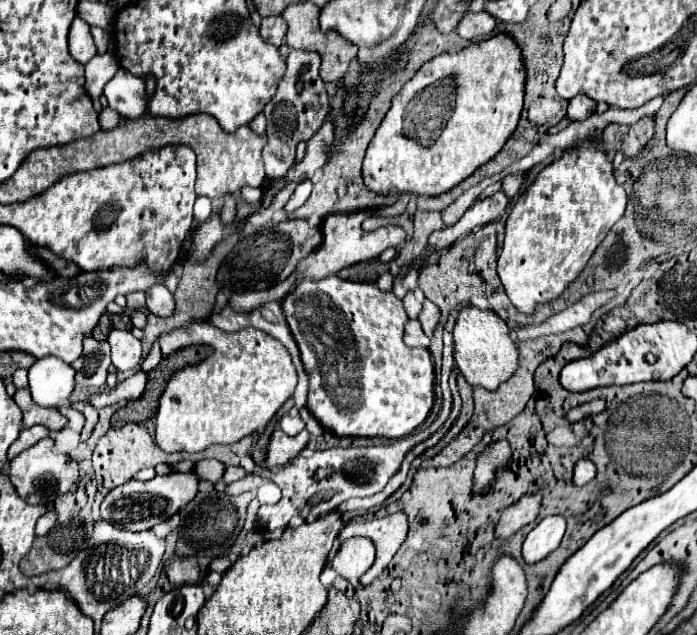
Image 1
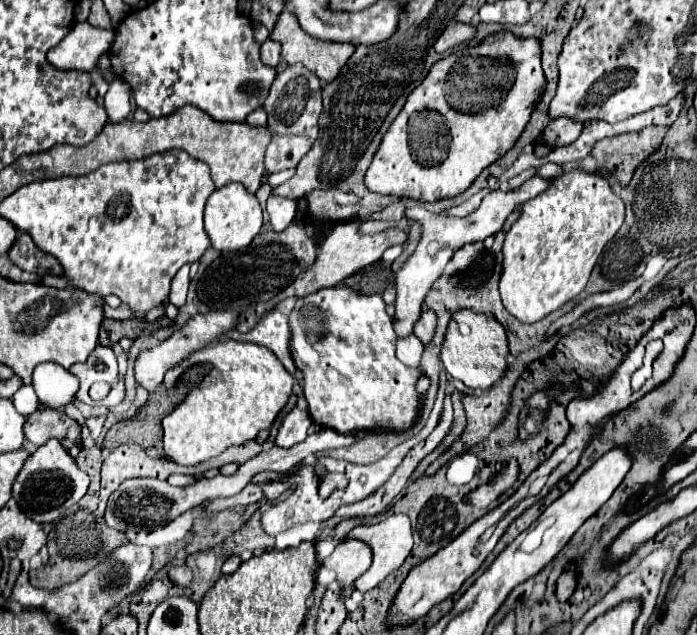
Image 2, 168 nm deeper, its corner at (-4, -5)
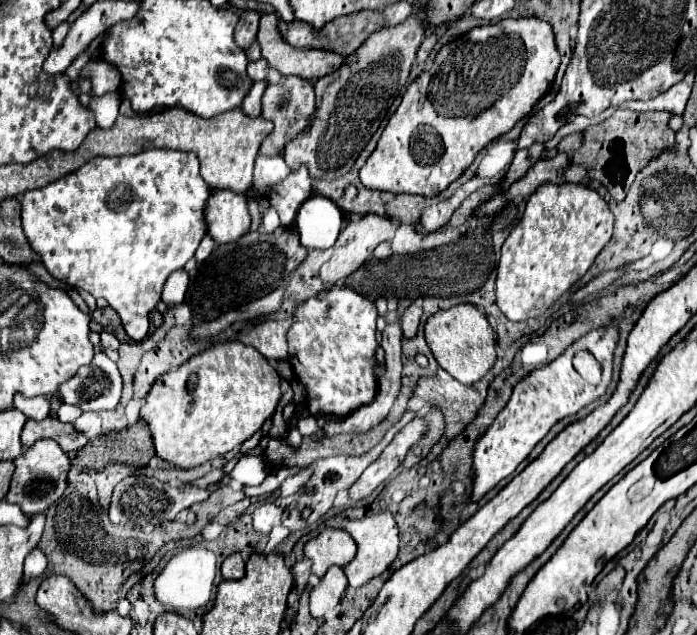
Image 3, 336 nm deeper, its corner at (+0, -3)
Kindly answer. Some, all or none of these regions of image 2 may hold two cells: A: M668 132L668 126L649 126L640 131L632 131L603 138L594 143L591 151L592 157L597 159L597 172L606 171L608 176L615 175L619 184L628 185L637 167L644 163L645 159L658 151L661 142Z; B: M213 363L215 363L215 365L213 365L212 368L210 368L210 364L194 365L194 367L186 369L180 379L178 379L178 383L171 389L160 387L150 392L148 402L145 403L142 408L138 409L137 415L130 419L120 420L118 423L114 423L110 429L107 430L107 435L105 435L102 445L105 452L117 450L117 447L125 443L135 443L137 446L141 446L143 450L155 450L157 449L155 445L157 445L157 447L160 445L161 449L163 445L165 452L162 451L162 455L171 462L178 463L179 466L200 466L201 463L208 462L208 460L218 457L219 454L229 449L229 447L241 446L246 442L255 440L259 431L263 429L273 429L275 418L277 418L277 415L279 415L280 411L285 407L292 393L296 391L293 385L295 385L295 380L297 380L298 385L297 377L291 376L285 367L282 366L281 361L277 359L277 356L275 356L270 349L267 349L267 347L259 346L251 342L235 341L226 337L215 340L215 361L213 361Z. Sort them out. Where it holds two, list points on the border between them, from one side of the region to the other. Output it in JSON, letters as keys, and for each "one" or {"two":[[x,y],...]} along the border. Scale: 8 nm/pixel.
{"A":"one","B":{"two":[[210,368],[201,381],[161,420],[160,444]]}}

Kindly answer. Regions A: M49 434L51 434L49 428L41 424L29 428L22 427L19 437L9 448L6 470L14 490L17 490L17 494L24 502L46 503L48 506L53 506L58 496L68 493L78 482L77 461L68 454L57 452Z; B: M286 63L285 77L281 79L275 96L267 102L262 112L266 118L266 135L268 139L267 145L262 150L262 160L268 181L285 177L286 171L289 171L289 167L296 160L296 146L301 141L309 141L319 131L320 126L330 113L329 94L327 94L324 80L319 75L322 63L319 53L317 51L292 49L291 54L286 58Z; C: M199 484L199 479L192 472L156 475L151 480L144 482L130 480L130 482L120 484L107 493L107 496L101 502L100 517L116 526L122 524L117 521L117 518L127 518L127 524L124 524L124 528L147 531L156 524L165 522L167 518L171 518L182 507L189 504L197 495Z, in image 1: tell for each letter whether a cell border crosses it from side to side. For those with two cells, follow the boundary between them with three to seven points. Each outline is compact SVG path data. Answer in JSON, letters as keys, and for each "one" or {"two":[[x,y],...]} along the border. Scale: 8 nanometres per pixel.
{"A":{"two":[[48,437],[39,439],[9,460]]},"B":"one","C":"one"}

